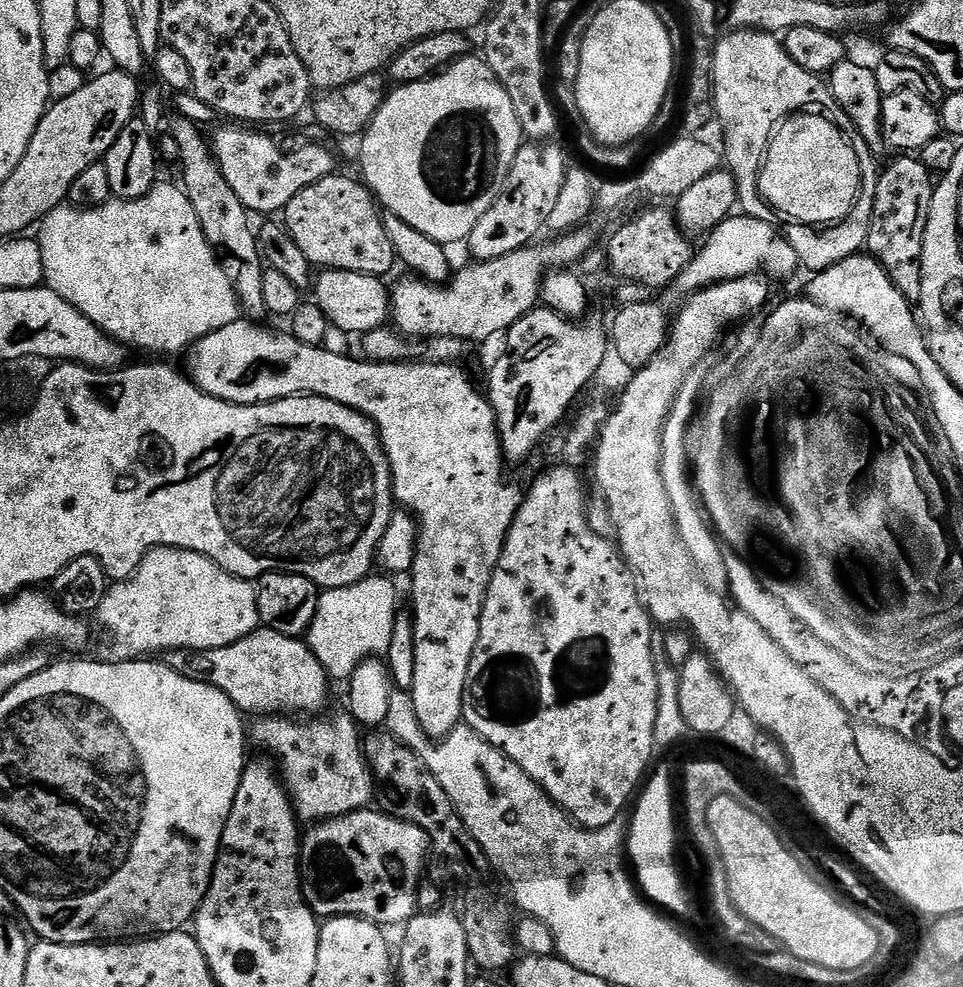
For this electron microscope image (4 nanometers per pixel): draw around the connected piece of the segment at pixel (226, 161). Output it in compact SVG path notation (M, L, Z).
M228 126L214 136L214 155L222 174L226 174L226 182L242 198L242 202L248 207L249 213L256 212L276 212L283 213L285 206L297 196L303 188L309 188L311 184L317 184L327 176L333 175L337 171L336 160L320 144L308 144L305 148L300 148L297 152L283 152L274 141L268 136L263 136L260 130L245 130L240 126Z

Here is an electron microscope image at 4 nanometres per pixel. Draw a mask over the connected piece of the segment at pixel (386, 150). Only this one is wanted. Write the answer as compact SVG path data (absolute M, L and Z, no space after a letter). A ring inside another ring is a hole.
M469 54L456 63L449 64L439 74L429 76L426 80L416 81L413 84L401 84L392 89L387 93L384 105L378 110L378 114L364 129L358 140L360 143L360 168L364 171L363 183L387 211L393 212L402 222L408 223L414 230L418 230L419 233L433 239L434 242L443 246L451 246L450 244L456 244L459 240L460 243L467 241L474 226L482 218L482 214L486 214L486 210L490 210L490 206L494 206L494 202L500 197L500 192L503 190L505 182L508 181L508 175L512 173L512 168L521 155L522 133L518 114L514 110L514 102L510 102L510 94L506 94L502 82L493 74L492 67L476 54Z

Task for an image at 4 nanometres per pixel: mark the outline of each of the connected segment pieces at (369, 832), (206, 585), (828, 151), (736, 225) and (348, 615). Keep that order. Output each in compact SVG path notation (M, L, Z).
M361 810L349 812L337 820L326 820L315 825L312 833L302 840L300 867L304 899L308 901L317 917L360 916L374 920L381 926L388 924L407 925L418 912L418 885L424 876L424 863L430 853L430 841L421 828L398 820L383 811Z
M153 548L145 556L144 561L138 566L138 570L129 580L121 580L113 583L109 587L108 592L102 598L99 608L96 609L95 619L100 619L102 627L108 631L108 636L112 639L112 656L111 659L116 662L123 662L126 660L135 660L137 658L147 657L148 652L157 652L163 654L165 652L173 652L176 648L189 648L190 650L210 650L211 648L222 648L230 646L234 642L238 642L251 635L260 626L260 615L257 610L257 585L250 580L238 579L236 576L230 575L229 572L222 570L210 558L206 558L197 552L187 552L181 548Z
M813 112L797 113L773 133L765 161L762 190L776 204L802 220L832 220L842 216L854 190L860 187L861 166L857 154L846 146L844 132Z
M733 214L722 221L706 237L704 249L693 255L692 261L680 275L678 288L686 294L695 294L700 289L707 289L717 282L740 280L744 277L764 277L769 281L784 280L795 268L798 261L794 250L775 226L760 221L753 216Z
M376 575L348 587L325 589L320 595L316 619L306 633L306 643L329 677L347 681L364 661L387 657L398 615L398 596L391 577Z

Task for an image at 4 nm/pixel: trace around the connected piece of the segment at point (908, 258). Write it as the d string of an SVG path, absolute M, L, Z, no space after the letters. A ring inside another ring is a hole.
M919 159L896 160L888 169L883 169L880 185L871 197L874 214L866 245L867 255L873 256L886 269L894 286L898 286L909 302L919 301L922 290L920 255L926 238L928 211L932 208L932 180L933 173Z

